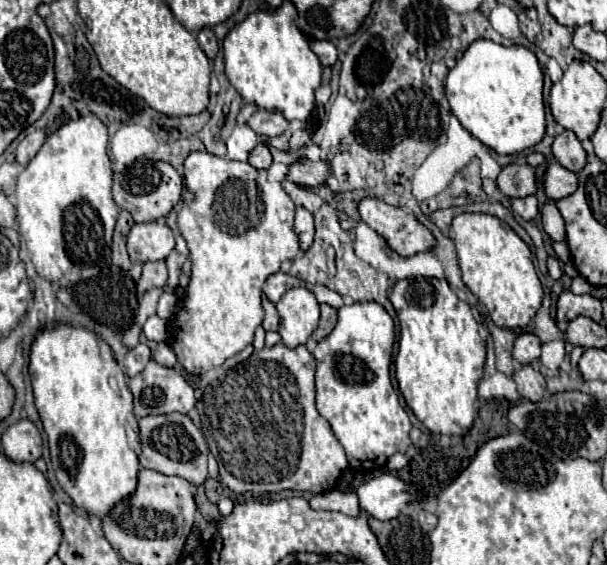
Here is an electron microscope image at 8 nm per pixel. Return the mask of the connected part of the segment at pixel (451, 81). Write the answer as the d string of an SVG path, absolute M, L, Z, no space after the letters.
M490 39L470 43L446 75L450 109L464 129L500 155L520 153L536 145L546 131L543 73L536 55L524 45L498 45Z

